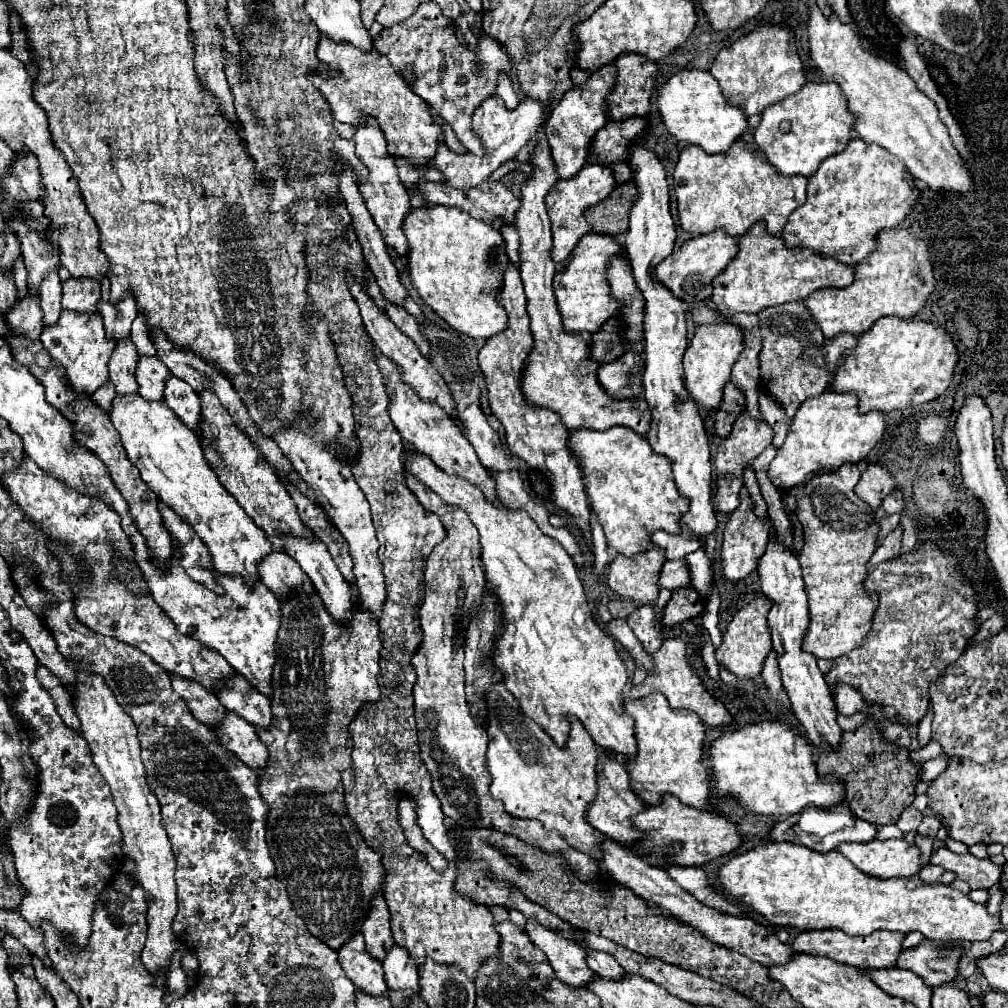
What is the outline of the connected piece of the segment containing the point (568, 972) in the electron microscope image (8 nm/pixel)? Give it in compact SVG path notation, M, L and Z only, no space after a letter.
M532 918L528 920L524 930L530 940L546 954L560 982L568 984L570 988L586 988L586 984L594 980L596 974L586 964L586 950L580 948L576 942L558 936Z

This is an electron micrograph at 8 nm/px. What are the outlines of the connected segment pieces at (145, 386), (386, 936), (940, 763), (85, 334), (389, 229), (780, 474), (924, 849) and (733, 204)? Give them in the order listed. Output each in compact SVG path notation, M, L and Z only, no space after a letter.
M140 358L136 366L136 382L140 384L138 394L148 402L164 402L164 384L168 380L168 366L154 358Z
M382 898L372 900L372 908L368 918L362 924L362 934L366 938L366 950L376 960L384 960L388 950L394 946L390 932L390 912Z
M942 754L942 756L938 756L938 758L934 758L934 760L928 760L928 762L924 762L922 766L920 766L920 780L922 782L930 782L930 780L934 780L946 766L946 756Z
M64 310L56 326L44 328L40 340L44 348L50 352L50 356L58 360L60 366L64 366L68 382L72 384L74 392L92 396L100 386L108 382L108 360L114 352L116 342L104 336L104 326L98 312L80 314L80 312Z
M366 120L364 124L360 124L356 128L354 142L356 142L356 156L368 168L368 176L358 180L358 188L360 188L360 194L366 202L366 208L372 214L376 226L380 228L384 242L388 246L392 246L404 258L406 252L408 252L408 242L406 242L404 232L400 230L400 224L402 224L406 212L410 210L410 196L408 196L404 184L398 178L398 170L396 170L394 160L388 156L386 140L384 140L384 134L378 128L376 120Z
M822 392L812 400L806 400L792 418L788 436L770 462L768 480L778 488L792 488L808 482L808 478L830 472L846 462L858 462L868 456L876 442L884 434L884 416L880 412L858 412L858 398L854 394Z
M916 834L916 838L914 838L914 844L918 844L918 848L920 848L922 868L924 868L924 866L928 864L928 860L930 860L932 842L934 842L932 838L926 838L926 836L920 836L920 834Z
M736 140L730 150L722 154L706 154L700 146L688 144L680 156L674 170L674 184L676 184L676 196L678 196L678 220L684 232L690 234L710 234L714 230L724 230L730 236L740 236L744 230L748 230L754 222L764 220L768 234L778 234L788 216L806 202L806 178L804 176L780 176L774 172L774 168L768 164L764 154L756 148L750 148L750 144Z

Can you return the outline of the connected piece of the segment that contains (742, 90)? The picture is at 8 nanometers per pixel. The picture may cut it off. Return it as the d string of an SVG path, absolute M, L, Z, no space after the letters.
M764 26L720 50L710 74L718 80L726 100L734 108L744 110L746 116L760 114L766 106L784 100L806 84L804 66L796 54L792 34L784 26Z

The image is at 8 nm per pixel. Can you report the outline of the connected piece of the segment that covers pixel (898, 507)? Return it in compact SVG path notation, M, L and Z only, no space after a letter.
M890 492L884 502L882 502L882 510L884 514L900 514L904 508L904 500L902 500L902 494L900 492Z

